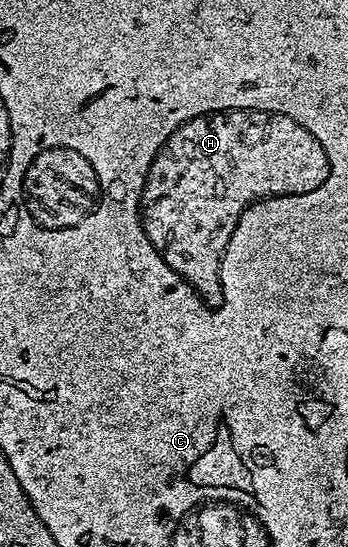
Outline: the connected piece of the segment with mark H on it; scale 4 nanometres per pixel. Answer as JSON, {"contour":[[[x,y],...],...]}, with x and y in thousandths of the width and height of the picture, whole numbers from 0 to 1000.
{"contour":[[[678,197],[644,205],[606,205],[598,212],[566,212],[540,223],[529,223],[506,239],[480,252],[471,267],[448,282],[437,303],[425,311],[420,338],[408,349],[408,371],[402,393],[408,411],[431,417],[431,431],[443,431],[443,446],[477,461],[477,475],[511,490],[511,497],[534,497],[603,548],[626,548],[626,505],[615,505],[615,490],[626,490],[626,461],[638,461],[638,446],[649,446],[649,431],[661,431],[661,417],[672,417],[695,404],[707,382],[724,378],[739,366],[770,366],[779,358],[868,358],[876,351],[902,351],[943,325],[948,316],[948,291],[931,282],[931,267],[908,260],[908,252],[862,223],[828,216],[802,205],[744,205],[716,197]]]}

